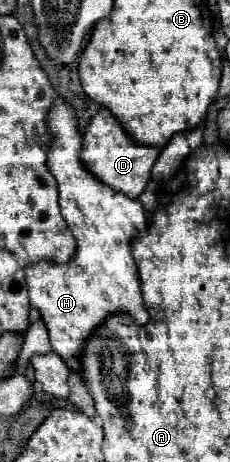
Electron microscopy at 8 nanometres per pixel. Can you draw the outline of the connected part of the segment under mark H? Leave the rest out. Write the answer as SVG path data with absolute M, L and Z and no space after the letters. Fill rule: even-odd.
M55 97L53 107L47 113L47 127L51 131L51 145L47 145L47 167L57 179L61 215L77 241L77 249L65 265L49 259L39 259L27 265L25 281L31 307L37 307L43 317L53 351L59 353L71 369L79 371L79 351L83 349L83 339L87 339L87 335L101 325L107 315L123 309L139 323L149 317L141 297L137 265L129 251L131 237L147 227L147 217L137 199L111 189L87 171L79 159L83 135L79 131L77 111L65 97Z

